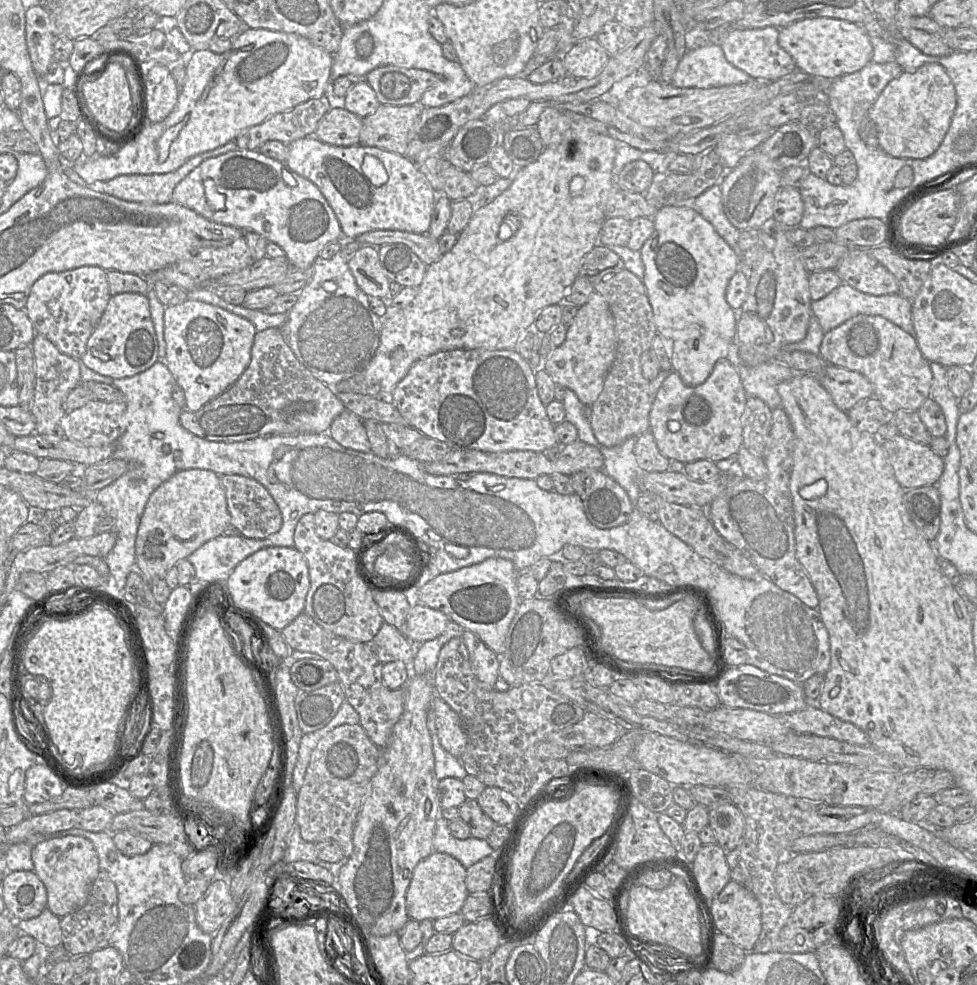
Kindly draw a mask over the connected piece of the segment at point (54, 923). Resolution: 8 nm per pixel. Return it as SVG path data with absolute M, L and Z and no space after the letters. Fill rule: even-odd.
M46 907L38 917L16 923L22 934L33 937L40 946L52 950L62 945L60 919Z

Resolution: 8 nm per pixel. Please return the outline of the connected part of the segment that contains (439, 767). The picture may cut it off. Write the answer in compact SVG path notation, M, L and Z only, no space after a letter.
M429 708L427 714L427 728L431 735L432 748L434 755L434 770L438 780L446 777L454 777L462 780L467 774L461 761L448 753L441 746L435 725L435 716Z

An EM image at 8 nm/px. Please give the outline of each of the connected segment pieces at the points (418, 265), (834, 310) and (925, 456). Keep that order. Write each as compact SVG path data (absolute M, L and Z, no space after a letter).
M385 244L378 248L380 264L390 281L402 287L418 289L426 274L427 265L405 244Z
M842 283L824 298L812 301L811 310L824 333L833 330L857 315L871 315L881 316L915 337L912 319L912 302L900 294L873 296Z
M899 434L882 441L882 447L896 480L904 489L937 485L944 471L944 458L938 456L930 446Z

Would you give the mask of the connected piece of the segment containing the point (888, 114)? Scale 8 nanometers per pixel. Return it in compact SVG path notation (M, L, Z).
M927 63L914 73L903 73L888 83L873 103L869 115L873 121L879 147L895 158L924 159L930 157L941 145L956 109L954 85L943 66Z

